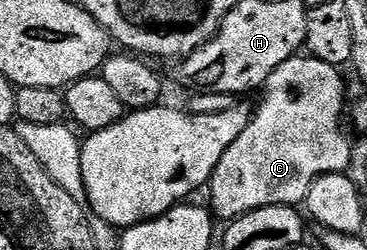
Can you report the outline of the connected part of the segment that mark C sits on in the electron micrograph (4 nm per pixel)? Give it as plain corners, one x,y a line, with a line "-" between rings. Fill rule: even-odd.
295,56
284,60
284,64
280,64
280,68
276,68
276,72
272,72
272,76
265,85
264,95
266,99
258,106
258,111
253,111
250,123
244,128
244,132
240,132
240,136
228,148
228,152
224,152
224,156
220,156
220,164
216,164
214,174
208,183
208,191
210,190
210,202
213,213
219,219
233,220
244,216
248,212
252,212
256,208
268,208
269,206
292,206
297,207
299,204
305,203
306,194
312,188
312,184
322,174
341,174
349,171
350,166
350,138
346,135
346,130
342,127
342,105
346,102
346,86
342,83
343,71
339,67
332,64
324,64
324,60
312,58
309,56

